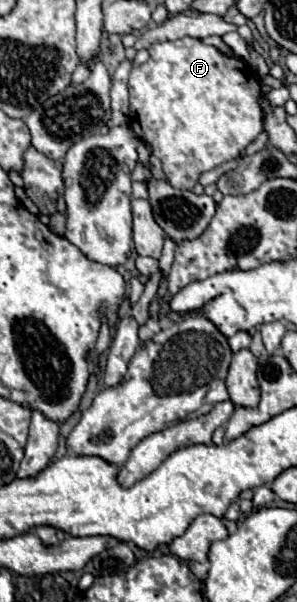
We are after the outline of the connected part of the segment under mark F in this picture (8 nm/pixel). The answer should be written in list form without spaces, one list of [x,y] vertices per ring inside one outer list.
[[[185,36],[157,42],[149,46],[149,60],[133,68],[129,76],[129,126],[161,160],[169,184],[179,190],[191,190],[199,174],[239,156],[263,130],[263,110],[257,104],[261,98],[259,86],[259,76],[245,62],[225,56],[197,38]]]

